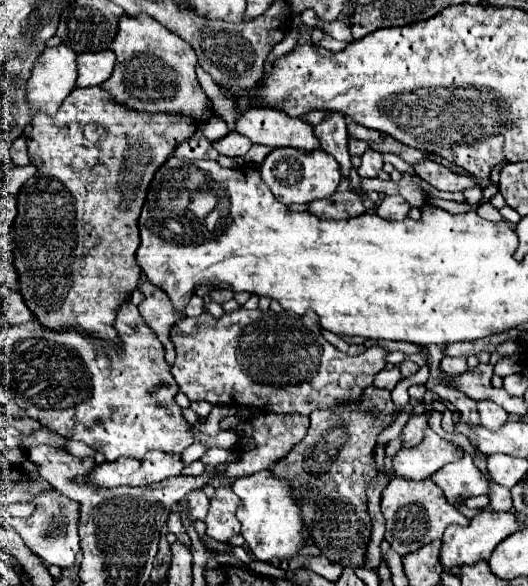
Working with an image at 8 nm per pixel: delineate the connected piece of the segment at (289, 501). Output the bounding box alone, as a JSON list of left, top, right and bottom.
[231,470,305,562]

